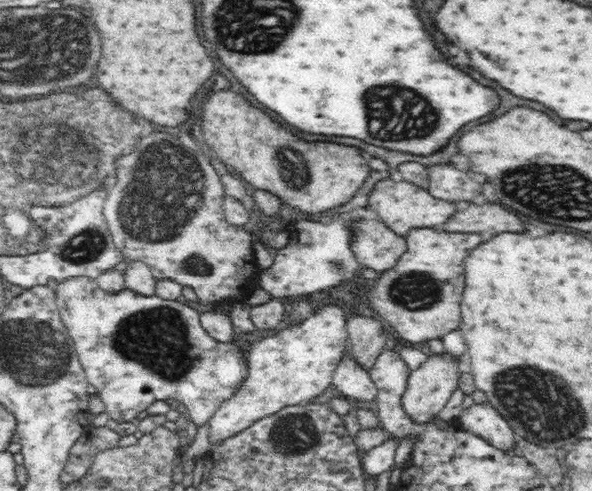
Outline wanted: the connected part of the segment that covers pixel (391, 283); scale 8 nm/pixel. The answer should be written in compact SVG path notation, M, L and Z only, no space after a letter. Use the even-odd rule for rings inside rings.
M426 227L412 228L405 239L410 247L408 254L404 254L394 268L382 273L374 288L370 290L369 298L372 308L384 319L384 324L398 333L402 341L414 344L424 342L426 345L432 340L441 340L446 334L459 330L459 324L462 323L460 298L464 296L466 288L465 260L480 244L484 244L488 237Z

